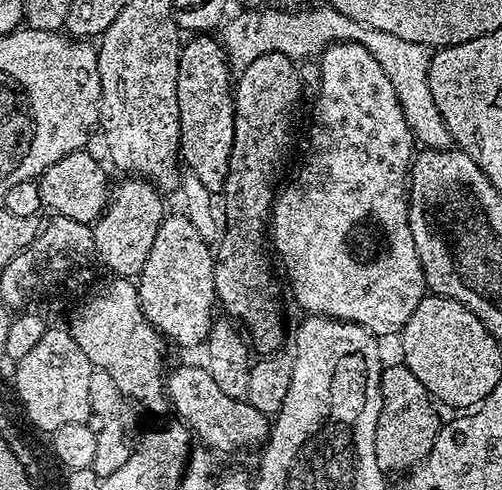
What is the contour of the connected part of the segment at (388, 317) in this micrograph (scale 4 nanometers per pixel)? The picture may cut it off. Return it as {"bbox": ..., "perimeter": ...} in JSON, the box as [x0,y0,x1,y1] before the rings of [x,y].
{"bbox":[270,42,426,336],"perimeter":[[[338,42],[328,47],[319,55],[320,62],[320,95],[316,98],[316,115],[312,118],[312,135],[308,138],[308,163],[304,171],[297,176],[296,182],[281,189],[277,193],[276,201],[272,203],[270,215],[270,246],[278,257],[284,261],[284,270],[288,273],[288,282],[292,285],[292,294],[302,309],[308,310],[309,315],[336,318],[339,322],[353,322],[355,326],[361,326],[363,330],[369,330],[373,336],[380,334],[399,335],[404,325],[414,316],[414,308],[426,296],[424,285],[424,273],[416,255],[416,245],[412,239],[412,233],[408,227],[408,200],[406,197],[406,179],[410,174],[410,163],[414,157],[414,135],[406,124],[402,108],[398,104],[398,98],[394,92],[390,80],[386,80],[386,74],[382,72],[378,60],[370,56],[366,48],[362,48],[357,42]]]}

